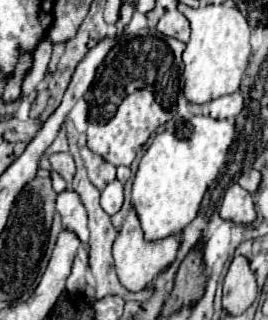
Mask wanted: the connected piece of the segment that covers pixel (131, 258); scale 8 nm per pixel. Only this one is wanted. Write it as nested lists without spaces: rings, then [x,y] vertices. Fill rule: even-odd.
[[[130,209],[128,217],[114,241],[114,263],[116,263],[116,273],[118,273],[120,283],[132,293],[146,289],[176,259],[178,247],[180,247],[180,243],[176,237],[166,237],[166,241],[154,241],[154,243],[144,241],[140,221],[138,221],[136,213]]]

